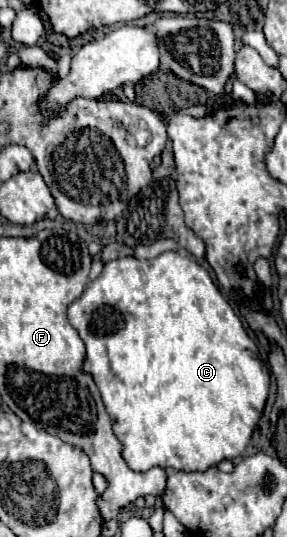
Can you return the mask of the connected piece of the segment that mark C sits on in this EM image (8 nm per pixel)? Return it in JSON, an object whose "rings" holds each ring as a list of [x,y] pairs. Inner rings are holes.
{"rings":[[[164,252],[164,254],[156,256],[152,260],[152,264],[140,262],[138,258],[132,258],[132,256],[112,260],[104,266],[104,272],[94,282],[88,284],[84,294],[70,304],[68,320],[86,344],[84,370],[88,374],[92,374],[92,378],[102,394],[106,412],[110,414],[110,420],[112,420],[112,430],[124,446],[122,458],[126,460],[126,464],[132,470],[148,470],[152,466],[160,466],[160,468],[170,466],[174,470],[204,472],[222,460],[232,460],[232,458],[240,456],[246,450],[250,436],[262,416],[266,398],[268,398],[270,374],[262,368],[262,362],[258,358],[258,348],[256,348],[254,340],[246,334],[241,319],[234,314],[232,306],[226,302],[226,298],[220,294],[220,290],[212,282],[210,274],[200,264],[192,262],[188,256],[182,256],[178,252]]]}

